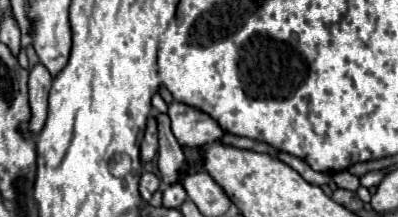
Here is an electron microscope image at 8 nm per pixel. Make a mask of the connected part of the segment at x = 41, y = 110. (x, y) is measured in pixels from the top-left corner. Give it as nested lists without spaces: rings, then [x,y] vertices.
[[[37,63],[29,71],[29,103],[31,103],[31,121],[29,121],[29,131],[39,133],[43,129],[43,123],[47,119],[47,91],[51,89],[53,77],[43,67],[43,63]]]

